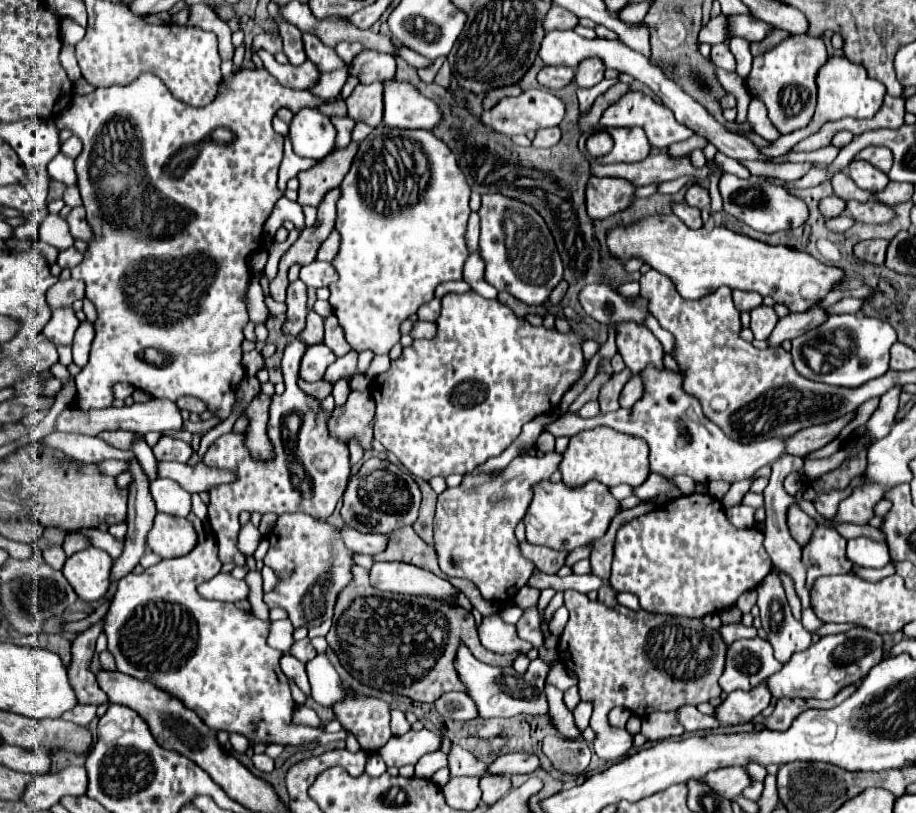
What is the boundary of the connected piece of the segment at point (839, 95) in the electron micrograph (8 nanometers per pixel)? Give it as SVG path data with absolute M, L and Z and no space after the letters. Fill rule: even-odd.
M844 55L842 57L828 57L826 65L818 69L816 85L818 85L818 105L816 105L816 113L814 113L812 121L800 131L794 131L790 135L780 135L768 147L758 147L760 153L764 153L764 157L772 159L772 157L786 155L798 141L814 135L828 121L838 121L838 119L844 119L844 117L854 117L854 119L874 117L876 111L882 105L884 95L886 95L886 89L884 89L884 85L880 81L870 79L862 65L856 65L856 63L848 61Z

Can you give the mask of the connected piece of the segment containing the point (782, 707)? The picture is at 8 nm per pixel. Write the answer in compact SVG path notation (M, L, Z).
M854 685L842 689L836 697L828 699L828 701L820 701L820 699L808 699L808 701L796 701L796 699L790 699L790 697L784 697L776 703L776 709L770 717L754 717L752 723L762 723L766 729L772 729L772 731L784 731L788 729L788 725L792 725L792 721L796 719L796 715L804 713L806 709L832 709L836 705L840 705L840 701L844 701L844 697L850 697L852 693L856 691Z

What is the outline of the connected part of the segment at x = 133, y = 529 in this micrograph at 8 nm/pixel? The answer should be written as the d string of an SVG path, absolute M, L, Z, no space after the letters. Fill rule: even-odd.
M136 459L130 461L130 473L134 475L134 483L130 485L126 547L124 547L122 557L114 561L112 581L122 579L138 565L146 549L146 535L152 529L152 521L156 515L156 507L152 503L152 495L148 489L148 479Z

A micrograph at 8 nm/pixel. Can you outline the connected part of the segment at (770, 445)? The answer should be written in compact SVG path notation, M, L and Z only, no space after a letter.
M648 367L640 373L644 377L646 393L644 397L630 409L620 409L614 413L600 413L592 419L584 419L578 413L564 413L554 421L544 425L544 431L552 433L554 437L560 435L576 435L584 429L594 429L598 425L612 427L620 433L642 437L650 447L650 469L664 477L672 475L690 475L696 481L716 481L724 479L728 483L752 477L760 467L770 465L776 457L784 451L784 439L768 439L768 441L754 441L754 443L738 443L732 441L708 421L700 409L700 403L690 397L682 389L682 375L672 373L668 369L654 369Z

